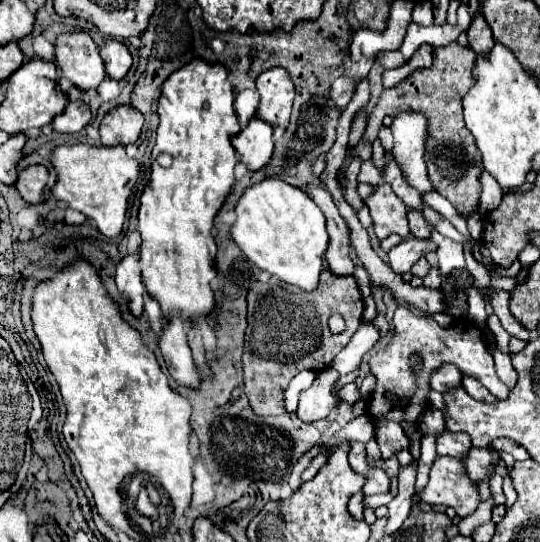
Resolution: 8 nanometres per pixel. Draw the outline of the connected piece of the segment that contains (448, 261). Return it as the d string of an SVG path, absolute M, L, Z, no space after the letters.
M437 229L431 231L431 241L437 245L435 255L437 255L441 279L447 279L451 275L451 271L455 271L455 269L465 269L463 247L459 243L455 243L449 237L443 237Z

